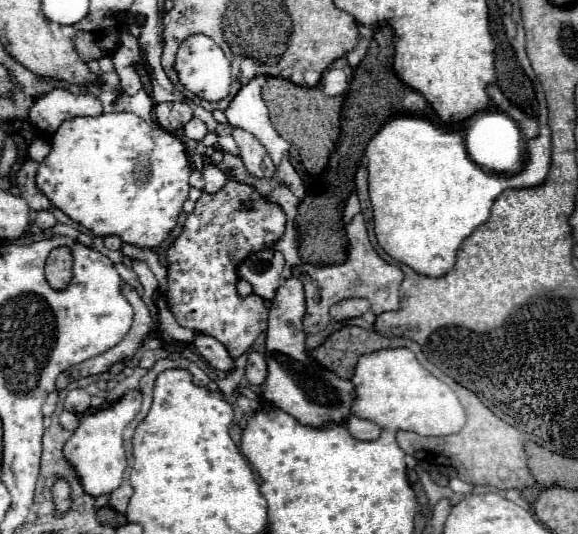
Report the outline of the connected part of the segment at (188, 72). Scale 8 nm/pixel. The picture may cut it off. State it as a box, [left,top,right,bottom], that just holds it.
[175,35,231,101]

